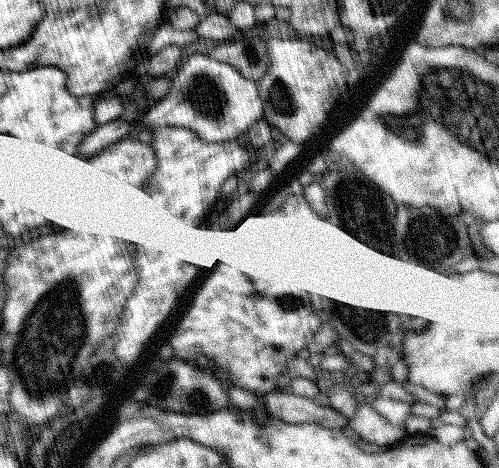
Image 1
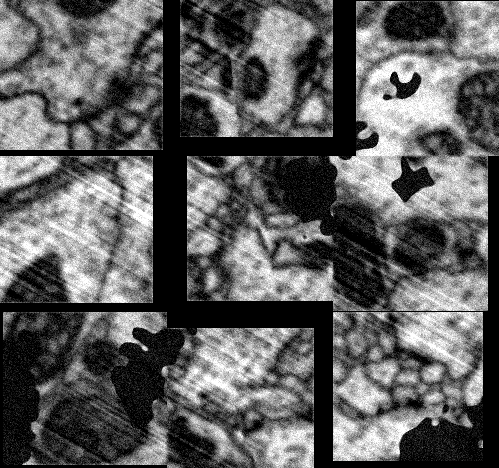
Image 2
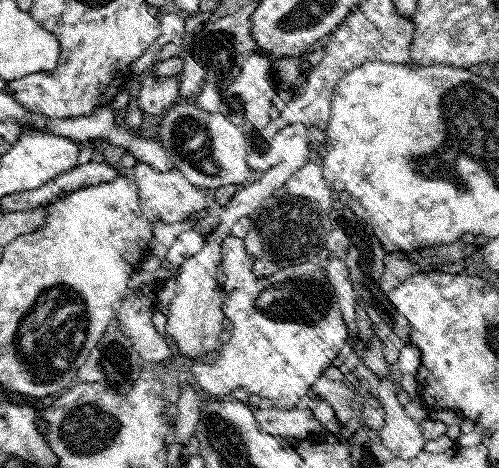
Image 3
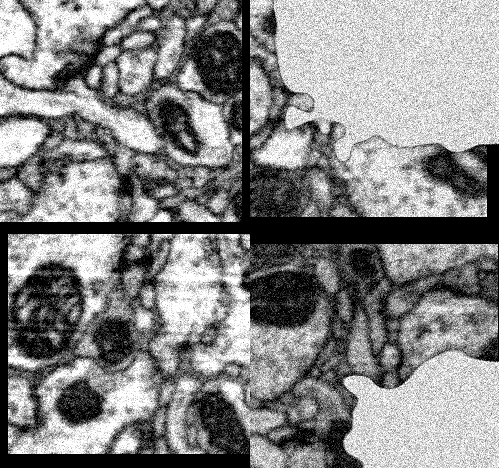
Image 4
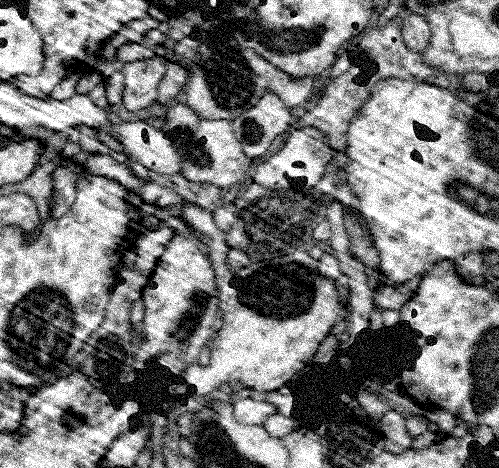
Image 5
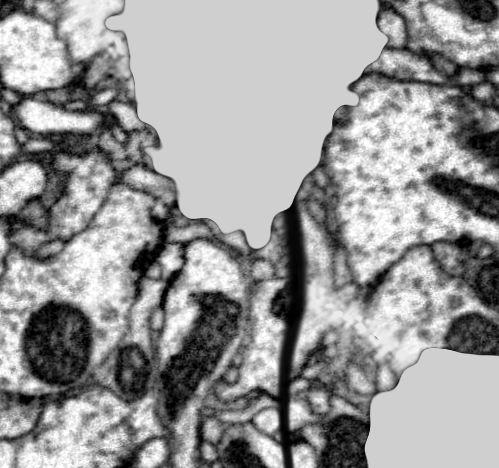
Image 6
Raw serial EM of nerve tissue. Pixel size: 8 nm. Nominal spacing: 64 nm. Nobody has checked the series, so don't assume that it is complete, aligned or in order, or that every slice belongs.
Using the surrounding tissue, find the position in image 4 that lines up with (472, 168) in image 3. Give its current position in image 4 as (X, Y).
(472, 164)

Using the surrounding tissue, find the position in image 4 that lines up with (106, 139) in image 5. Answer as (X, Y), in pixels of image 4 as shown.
(98, 127)

